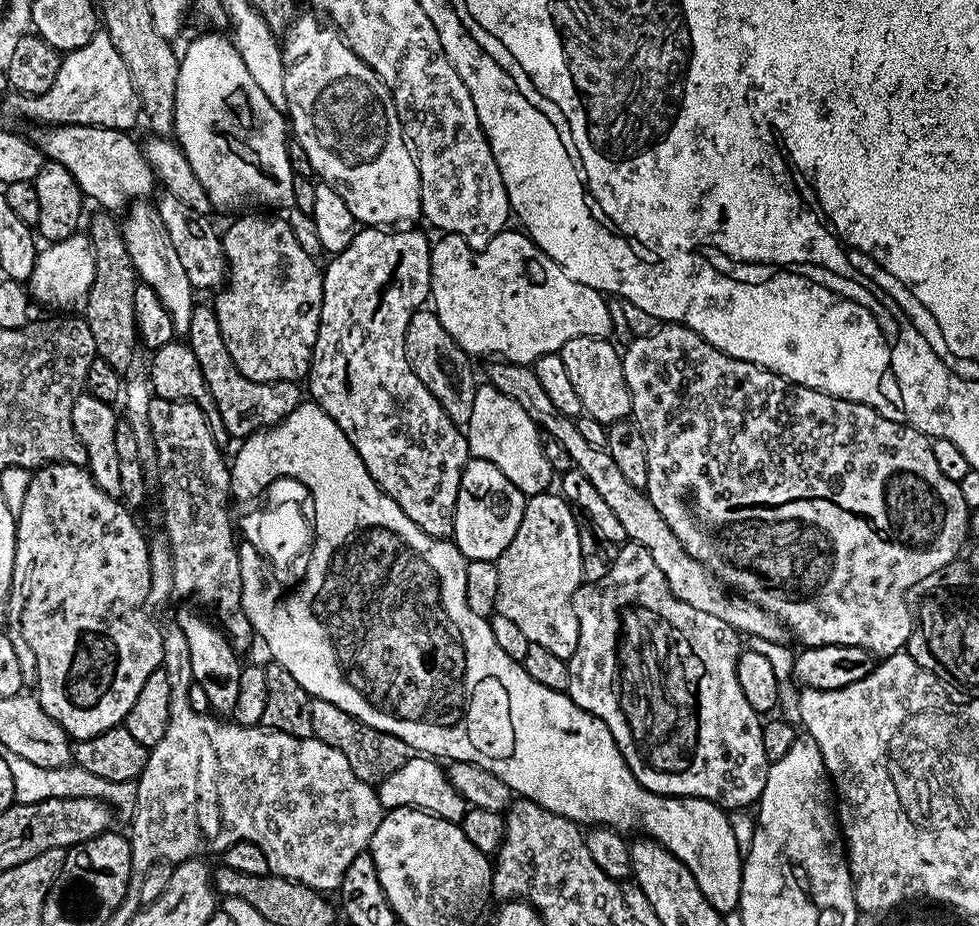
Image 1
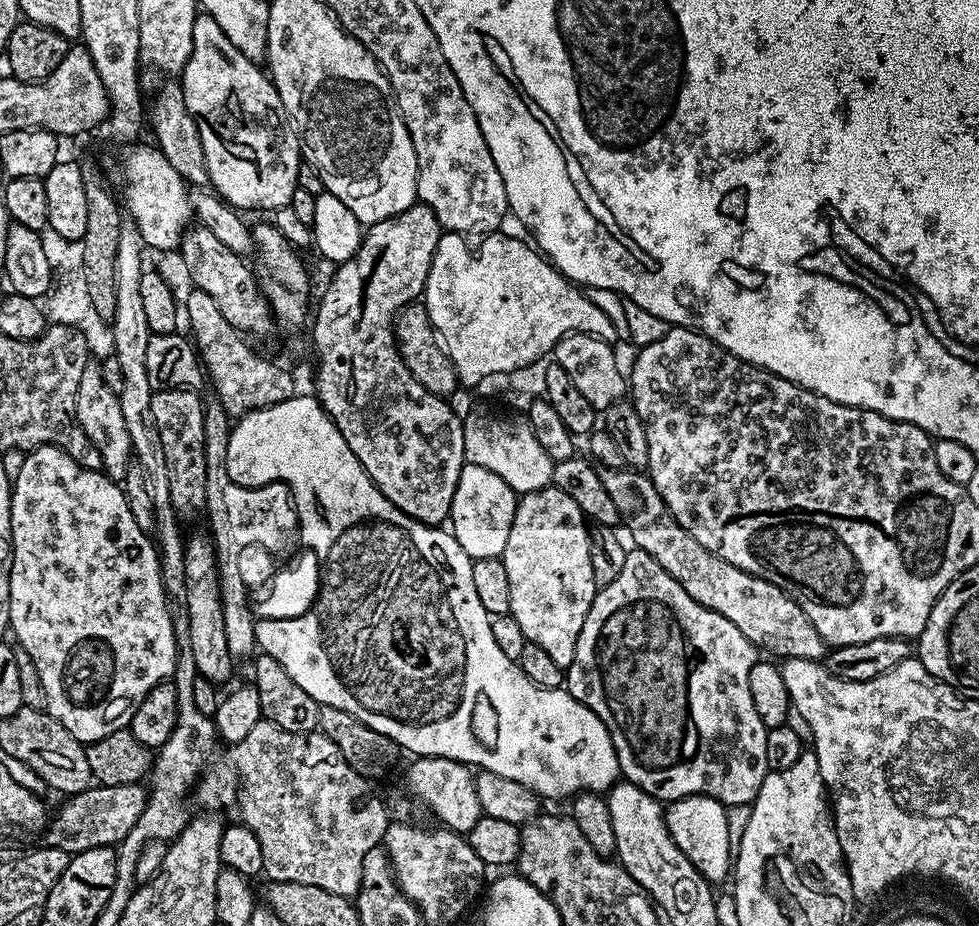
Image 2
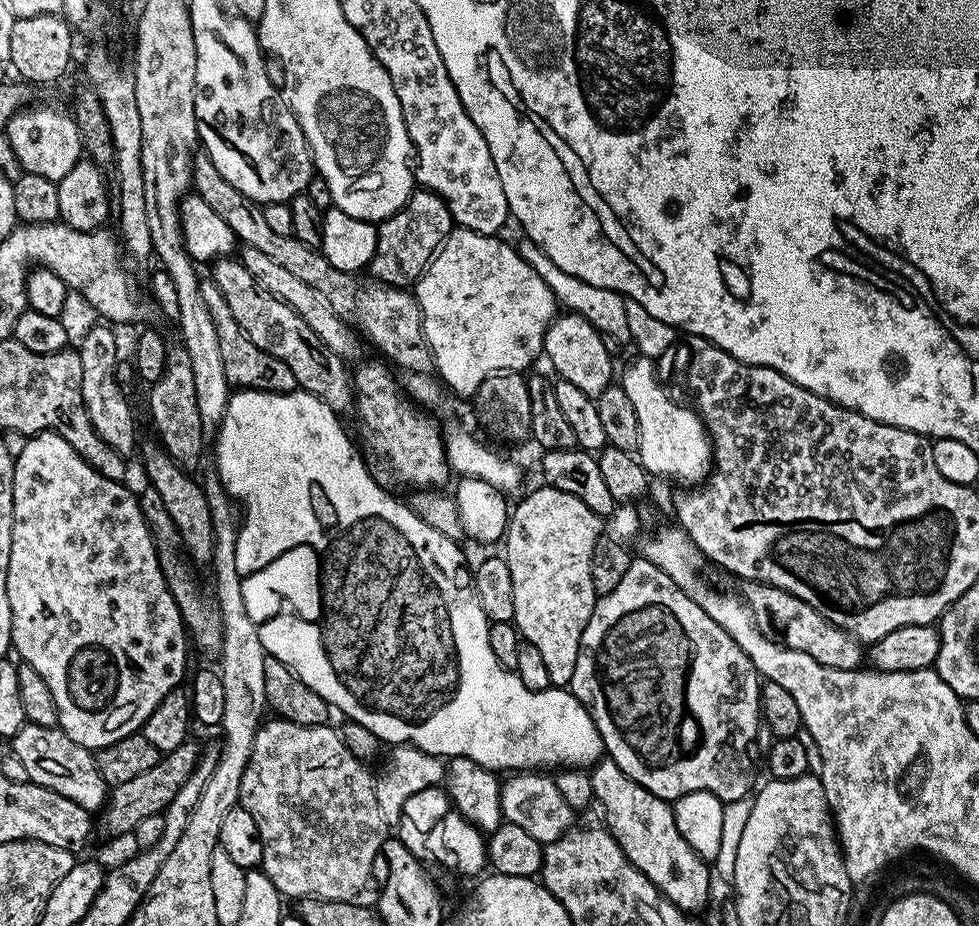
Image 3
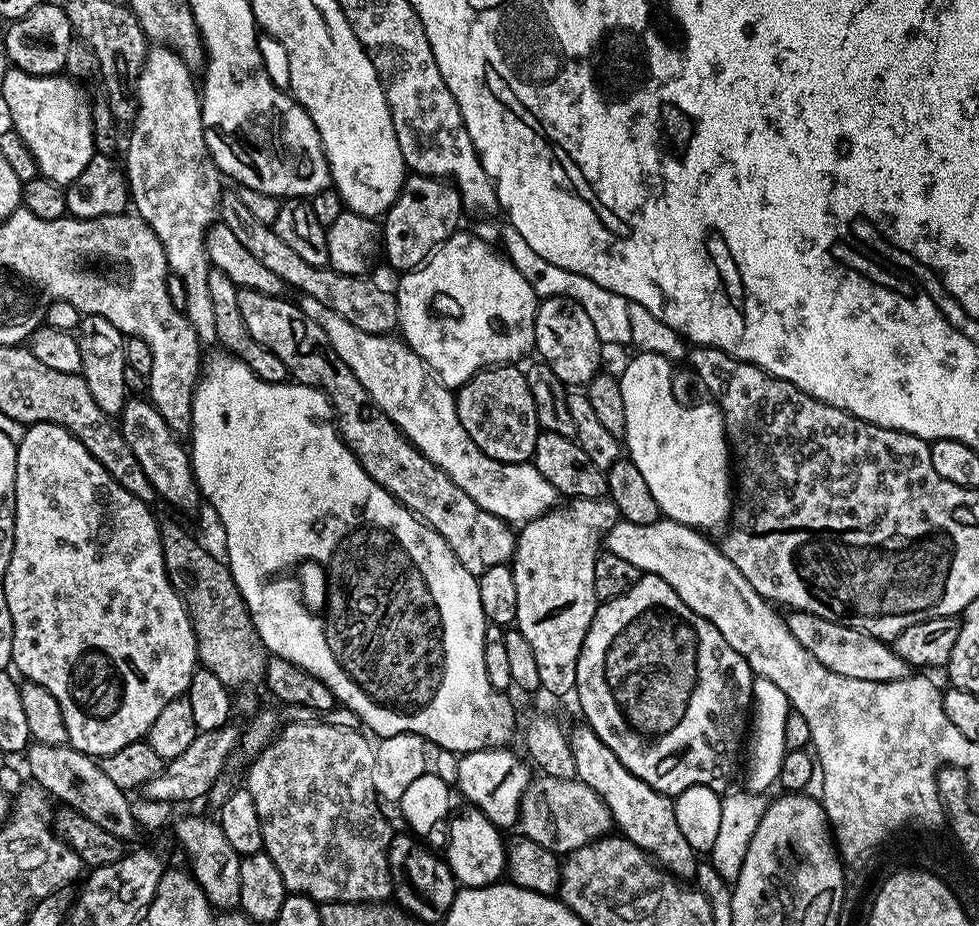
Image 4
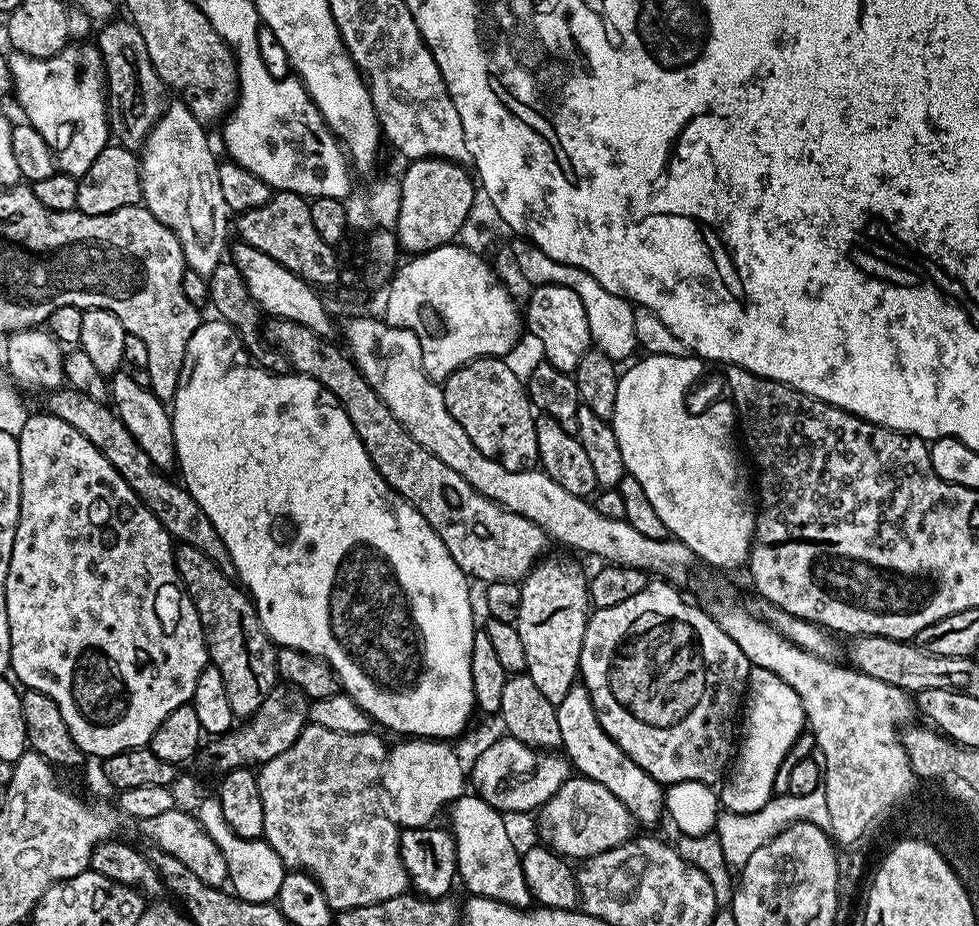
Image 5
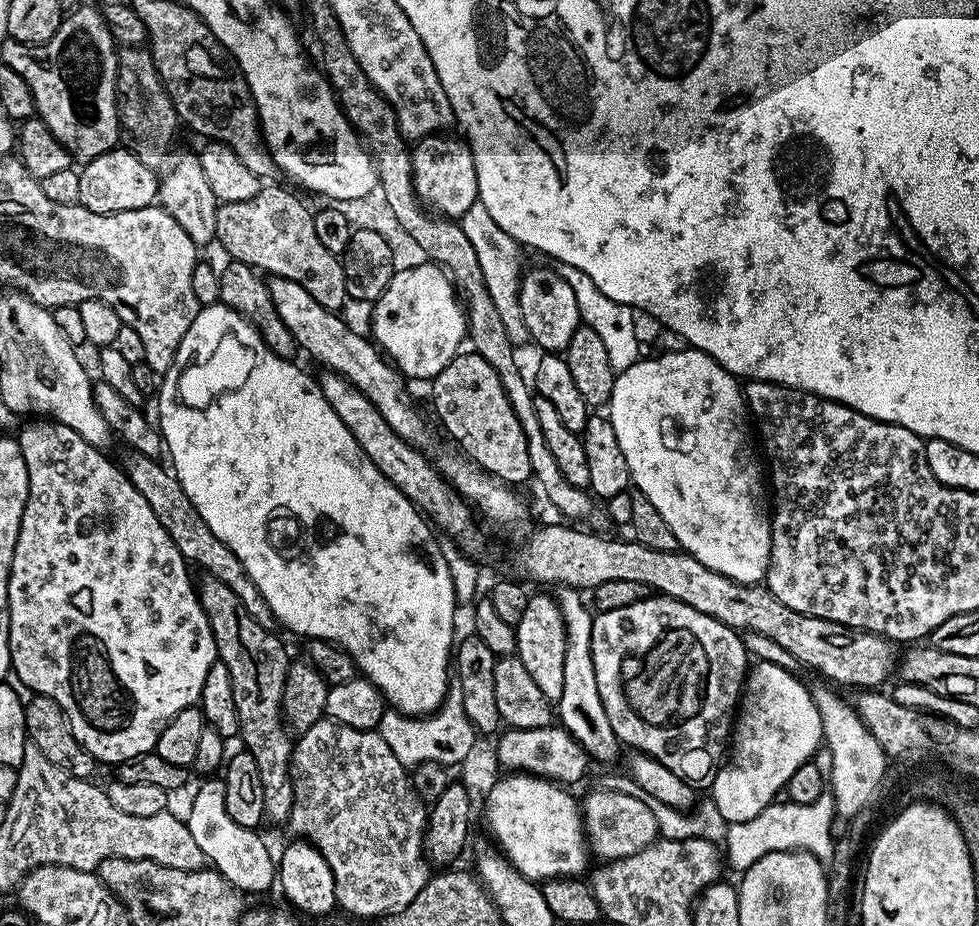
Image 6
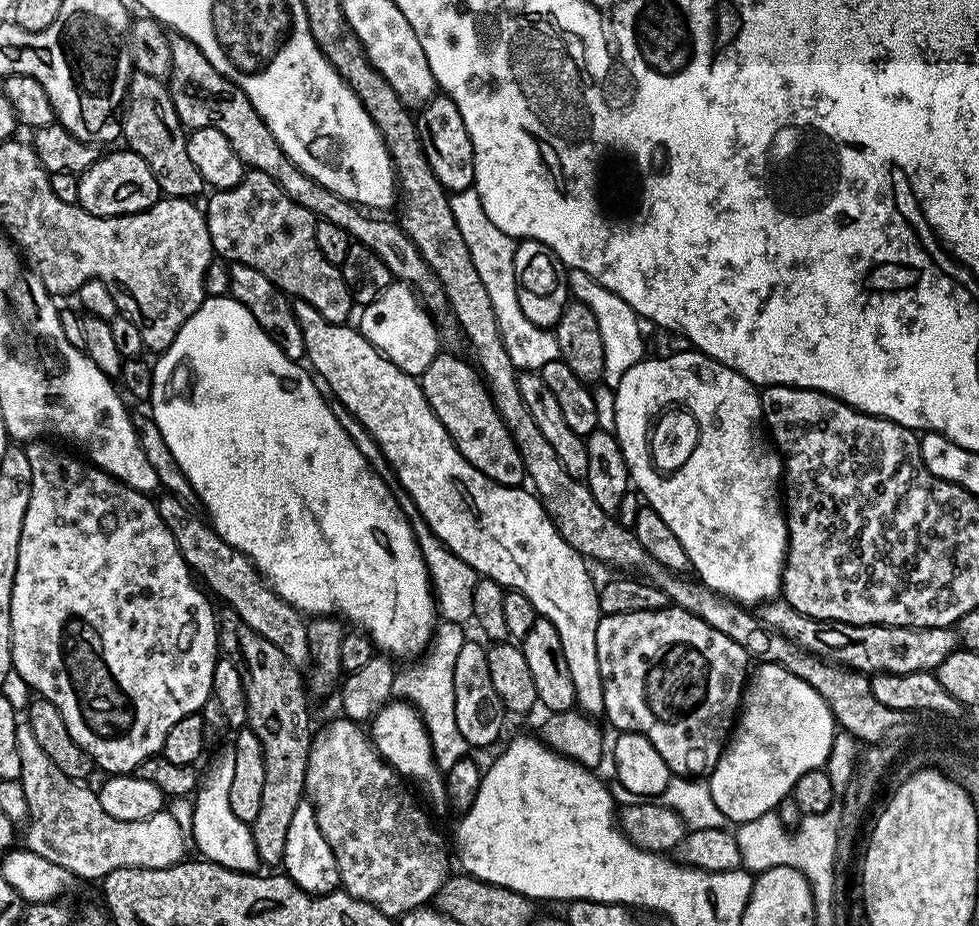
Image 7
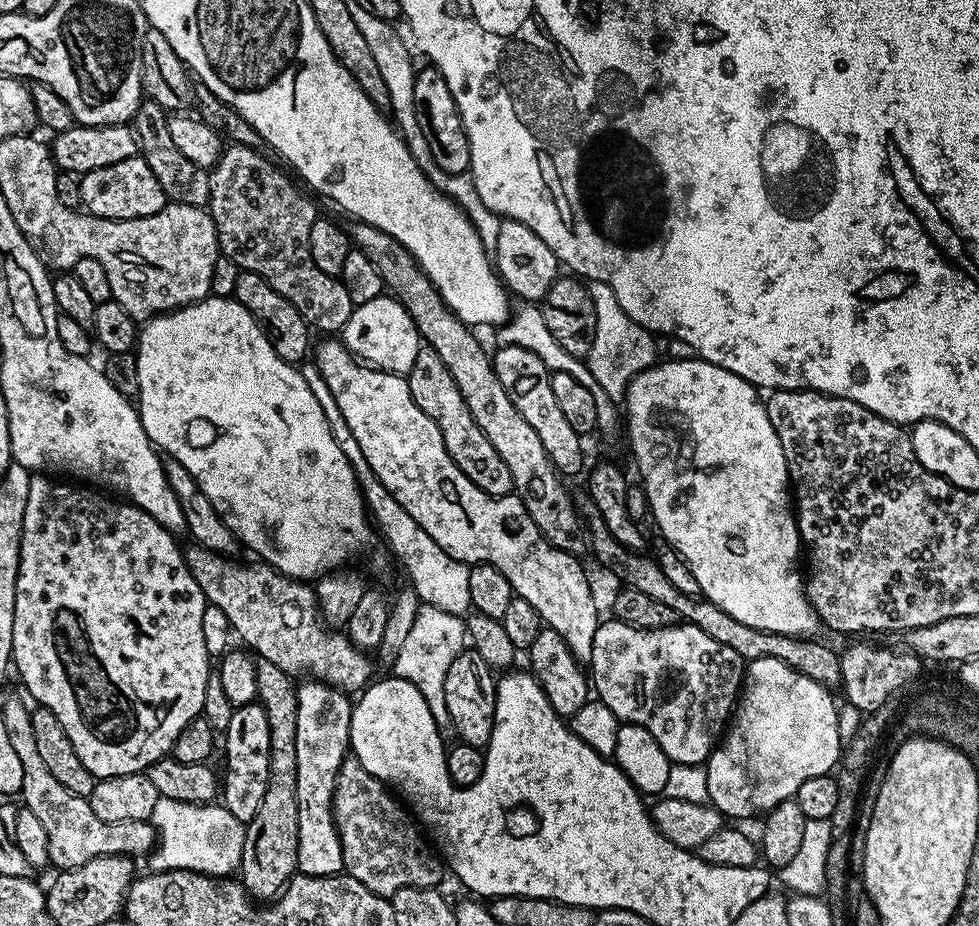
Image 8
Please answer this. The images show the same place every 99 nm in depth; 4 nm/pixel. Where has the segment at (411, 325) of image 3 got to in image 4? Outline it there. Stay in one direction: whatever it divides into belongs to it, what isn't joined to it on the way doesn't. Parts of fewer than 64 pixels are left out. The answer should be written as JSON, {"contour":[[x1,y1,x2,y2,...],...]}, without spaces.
{"contour":[[225,191,221,195,218,216,222,223,230,226,238,242,242,242,242,246,246,246,246,250,250,250,250,254,254,254,254,258,258,258,258,262,262,262,262,266,270,270,270,274,278,274,278,278,284,281,285,285,292,287,293,284,298,290,297,293,318,298,318,302,338,310,338,314,342,314,346,322,354,322,358,330,366,330,375,336,397,331,400,312,396,309,396,297,389,289,387,292,386,289,379,288,371,278,343,276,332,267,310,266,310,262,305,262,294,250,290,250,290,246,286,246,286,242,282,242,282,238,278,238,271,224,258,222,258,218,254,218,254,214,250,214,250,210,242,206,242,198,235,191]]}

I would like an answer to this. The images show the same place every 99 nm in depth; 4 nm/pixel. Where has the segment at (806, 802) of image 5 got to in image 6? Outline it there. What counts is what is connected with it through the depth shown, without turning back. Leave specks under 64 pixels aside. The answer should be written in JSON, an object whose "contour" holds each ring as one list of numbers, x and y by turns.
{"contour":[[825,790,813,804,792,801,773,802,756,815,754,819,728,825,724,843,726,862,743,872,767,853,806,851,814,853,819,860,830,861,835,848,836,836,832,834,832,824,836,822,833,794]]}

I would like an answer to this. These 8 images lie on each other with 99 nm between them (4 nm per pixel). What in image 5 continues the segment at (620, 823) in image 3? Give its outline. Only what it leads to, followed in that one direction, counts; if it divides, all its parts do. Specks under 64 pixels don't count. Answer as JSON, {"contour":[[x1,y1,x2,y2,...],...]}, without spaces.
{"contour":[[577,682,570,686,566,698,562,698,562,702,556,705,556,712,561,734,560,748,571,767,579,775,594,782,602,782,602,786,606,786,606,790,610,790,610,794,614,794,614,798,618,798,618,802,622,802,626,810,630,810,637,825,656,824,660,816,662,820,666,812,665,789,657,780,650,778,650,774,646,774,646,770,642,770,638,762,631,760,618,746,618,742,614,742,614,738,606,734,606,730,602,730,602,722,598,722,594,702,590,700,584,683]]}

